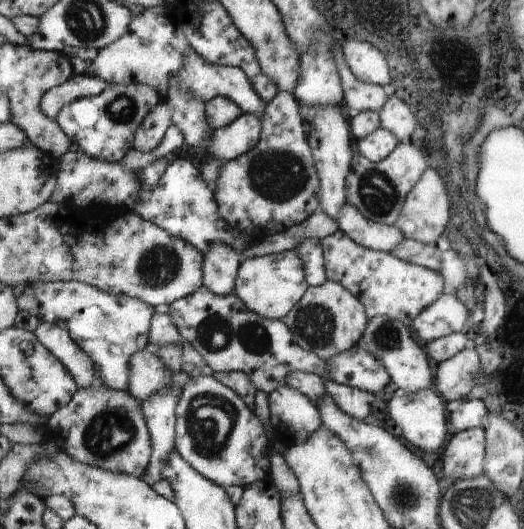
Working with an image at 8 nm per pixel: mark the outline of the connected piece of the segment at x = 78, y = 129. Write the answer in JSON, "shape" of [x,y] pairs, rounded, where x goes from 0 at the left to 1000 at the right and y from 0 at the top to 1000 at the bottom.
{"shape":[[[267,157],[206,159],[181,183],[160,183],[124,197],[105,227],[170,297],[225,308],[254,280],[254,257],[284,212],[302,197],[303,176],[292,163]]]}

